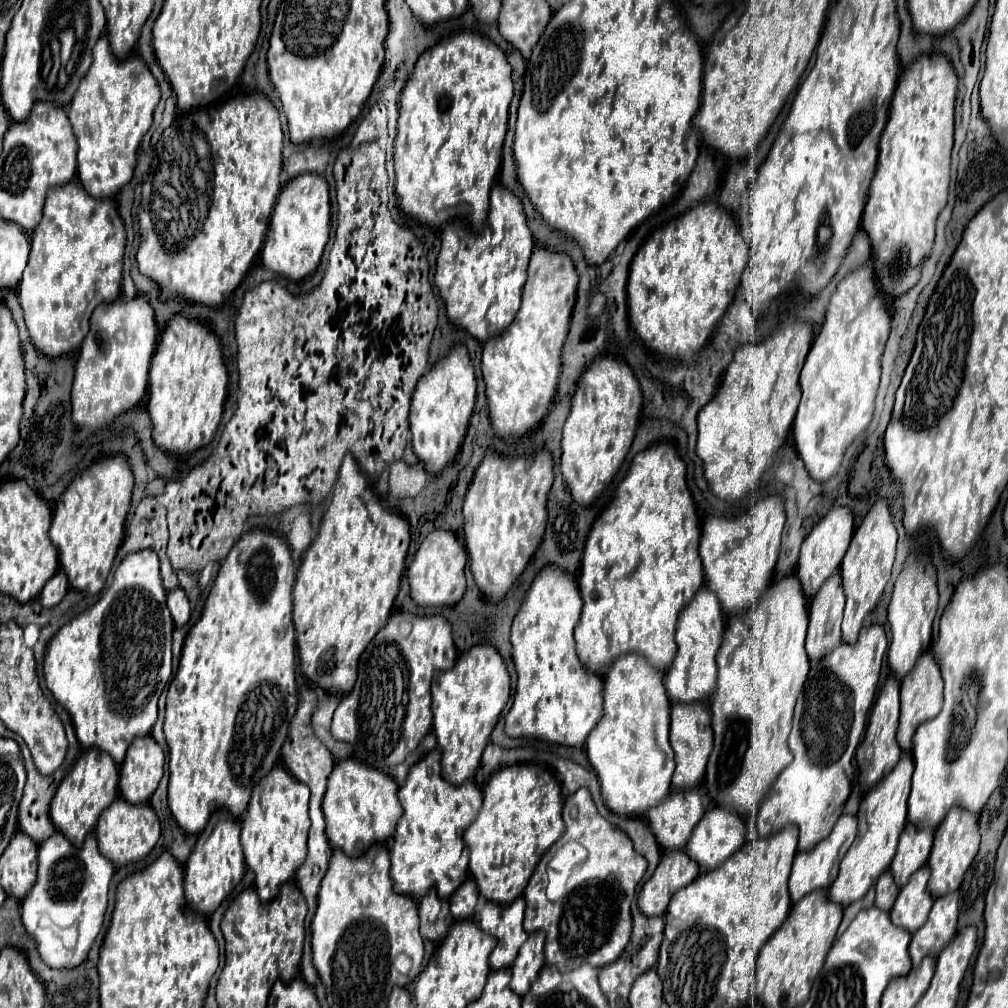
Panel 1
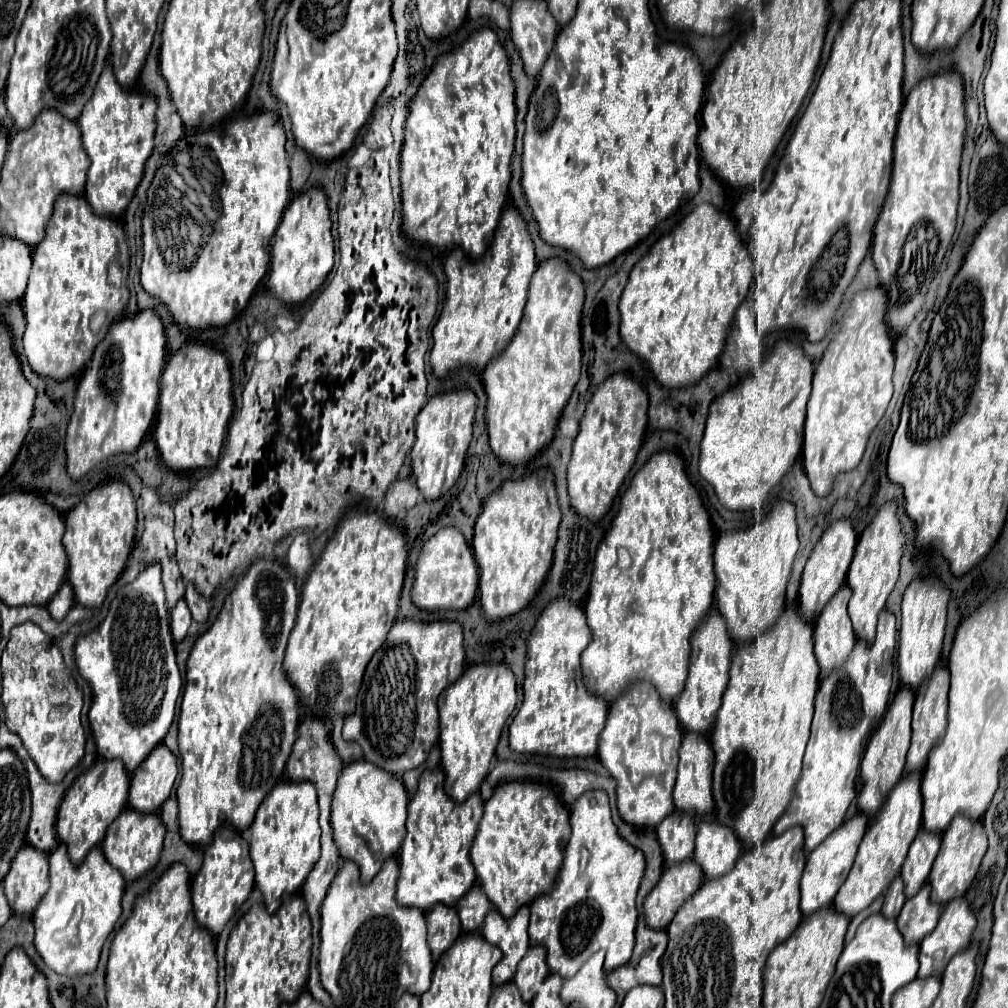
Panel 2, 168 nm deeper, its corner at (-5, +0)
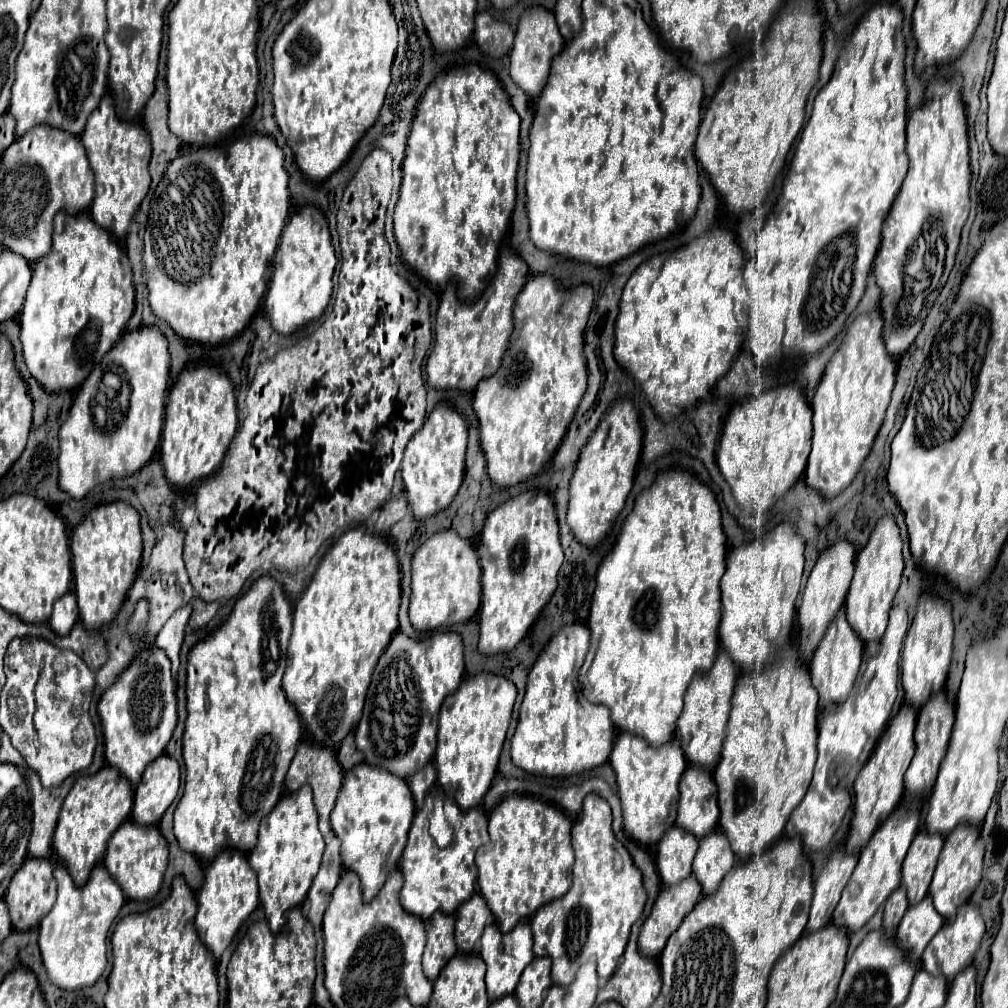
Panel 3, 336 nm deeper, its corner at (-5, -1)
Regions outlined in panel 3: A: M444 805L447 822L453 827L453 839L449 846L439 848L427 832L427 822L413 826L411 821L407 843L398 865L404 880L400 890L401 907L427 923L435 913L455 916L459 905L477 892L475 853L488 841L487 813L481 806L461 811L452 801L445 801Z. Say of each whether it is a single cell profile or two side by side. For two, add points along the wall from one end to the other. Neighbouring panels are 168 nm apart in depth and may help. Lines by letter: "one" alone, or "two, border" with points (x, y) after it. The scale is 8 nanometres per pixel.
A: one

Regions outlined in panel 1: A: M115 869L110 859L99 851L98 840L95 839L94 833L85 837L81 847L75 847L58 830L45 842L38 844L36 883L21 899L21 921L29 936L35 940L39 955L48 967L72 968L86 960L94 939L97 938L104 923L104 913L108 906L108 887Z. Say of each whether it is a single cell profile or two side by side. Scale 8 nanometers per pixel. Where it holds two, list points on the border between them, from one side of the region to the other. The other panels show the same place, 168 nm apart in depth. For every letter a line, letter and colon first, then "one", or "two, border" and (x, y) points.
A: one

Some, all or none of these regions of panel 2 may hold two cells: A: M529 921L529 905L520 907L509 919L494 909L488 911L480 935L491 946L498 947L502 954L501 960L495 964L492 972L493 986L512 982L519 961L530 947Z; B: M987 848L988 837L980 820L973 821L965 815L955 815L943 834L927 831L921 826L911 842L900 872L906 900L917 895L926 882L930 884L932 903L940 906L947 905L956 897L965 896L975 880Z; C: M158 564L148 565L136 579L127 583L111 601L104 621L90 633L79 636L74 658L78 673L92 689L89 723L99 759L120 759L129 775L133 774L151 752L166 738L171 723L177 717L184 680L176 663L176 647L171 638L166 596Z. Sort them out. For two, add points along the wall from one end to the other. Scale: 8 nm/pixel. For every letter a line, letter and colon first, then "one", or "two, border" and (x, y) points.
A: one
B: two, border (942, 834), (937, 854), (928, 874), (928, 881)
C: one

